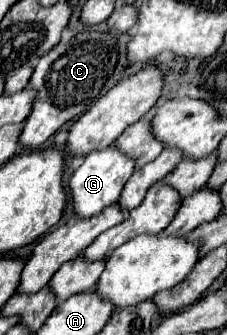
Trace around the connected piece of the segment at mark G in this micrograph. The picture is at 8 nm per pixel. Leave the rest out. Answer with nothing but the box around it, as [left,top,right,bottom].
[69,146,135,218]

